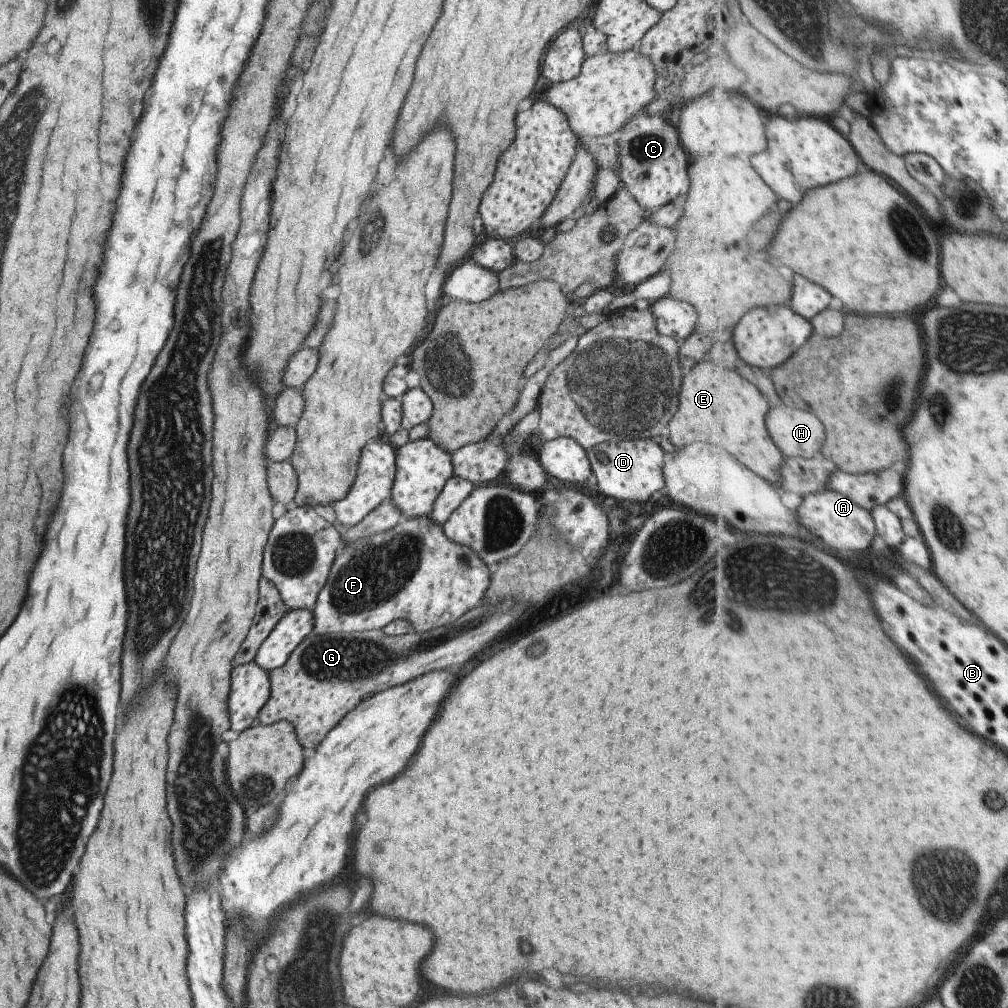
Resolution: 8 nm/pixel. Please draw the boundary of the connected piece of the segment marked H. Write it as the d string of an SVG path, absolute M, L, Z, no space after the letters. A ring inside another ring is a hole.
M789 402L772 407L766 423L771 438L786 458L815 458L825 444L823 422Z

